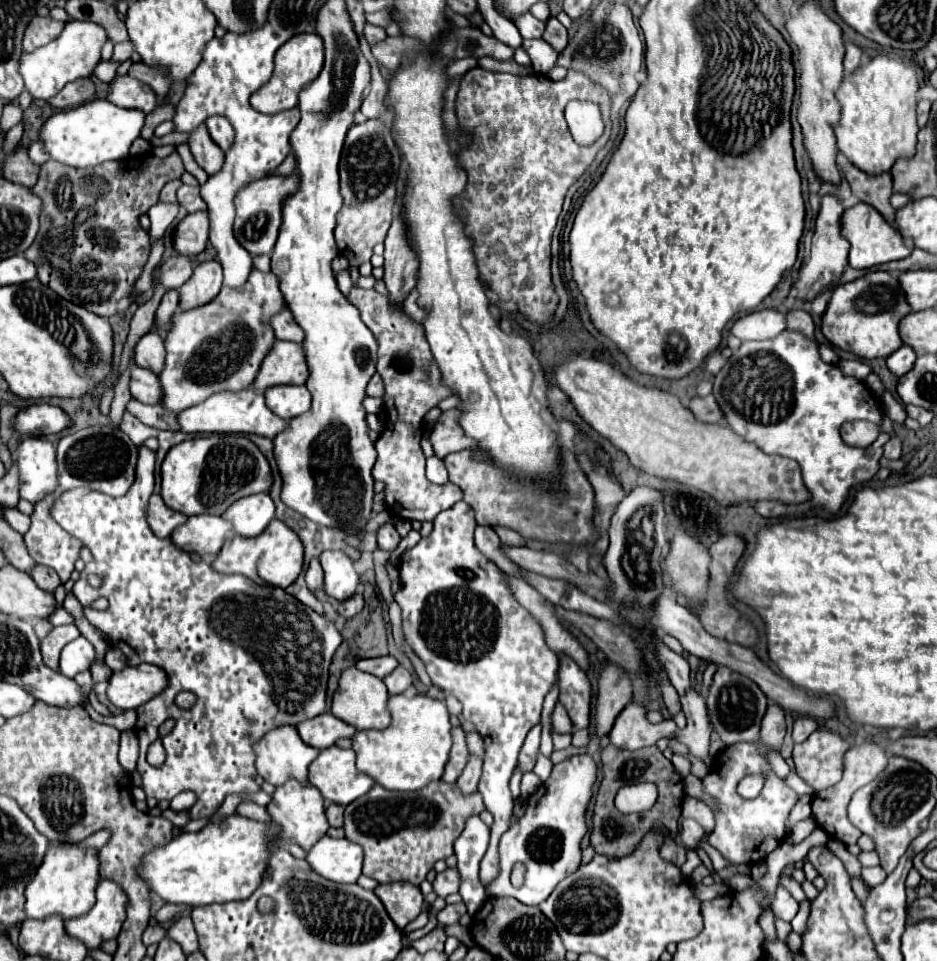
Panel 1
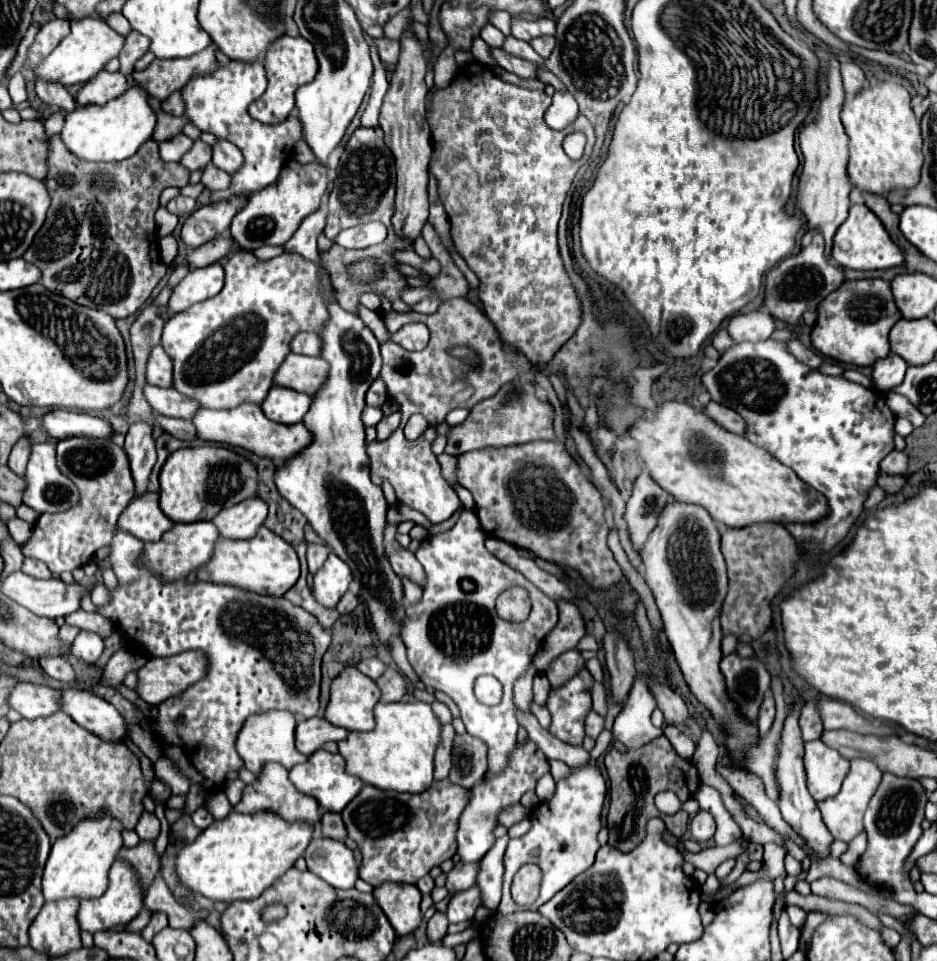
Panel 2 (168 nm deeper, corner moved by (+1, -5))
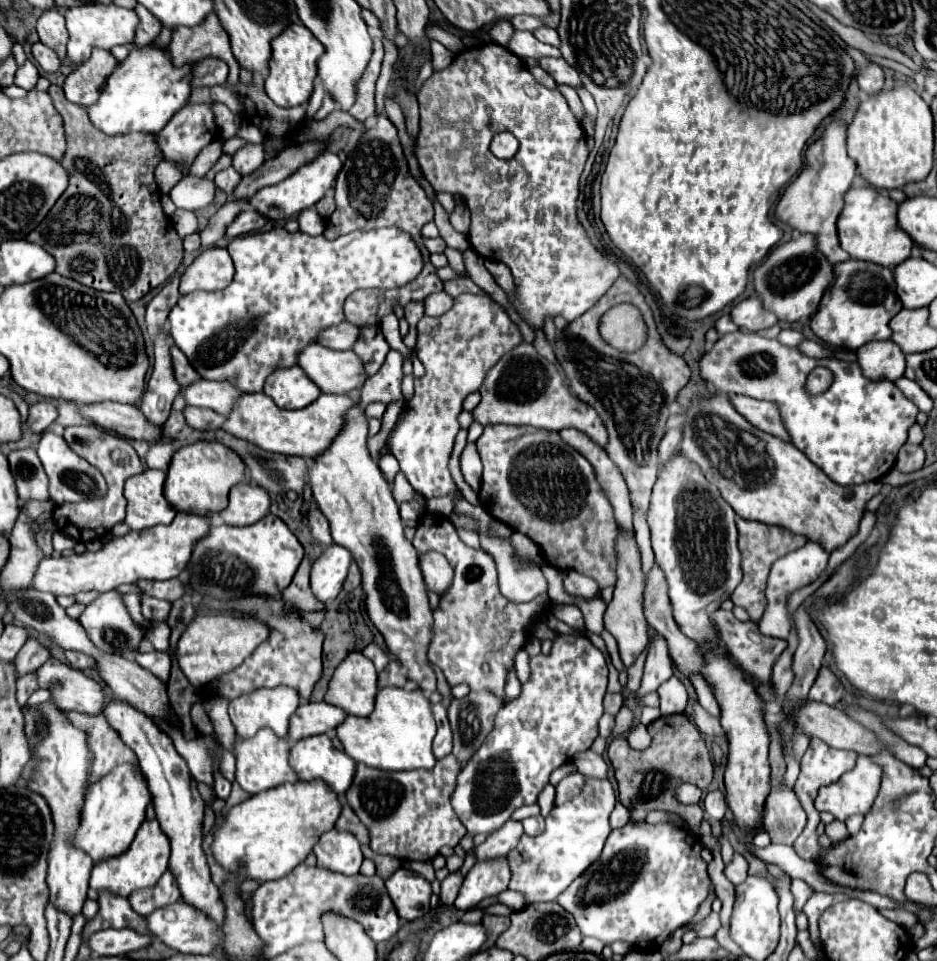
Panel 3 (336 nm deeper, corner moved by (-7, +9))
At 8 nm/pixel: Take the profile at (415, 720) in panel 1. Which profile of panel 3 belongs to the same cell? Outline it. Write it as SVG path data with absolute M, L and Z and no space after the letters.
M383 687L375 699L375 711L367 717L347 715L337 727L337 737L343 743L345 753L369 767L385 771L407 769L433 769L435 757L431 753L431 741L435 737L435 719L431 715L431 703L421 689L405 691L399 687Z

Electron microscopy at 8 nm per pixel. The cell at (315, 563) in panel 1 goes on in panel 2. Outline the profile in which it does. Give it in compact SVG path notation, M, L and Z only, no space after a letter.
M313 543L309 545L309 549L307 549L307 563L309 563L309 573L311 575L315 575L321 569L321 565L327 559L327 555L329 555L329 551L325 547L313 545Z

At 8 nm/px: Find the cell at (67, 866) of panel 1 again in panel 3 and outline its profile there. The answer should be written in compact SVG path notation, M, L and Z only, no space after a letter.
M135 763L119 765L117 769L113 769L113 773L107 773L105 777L101 777L101 781L89 787L81 813L81 825L73 837L75 847L89 853L95 863L121 855L129 849L139 825L145 821L145 811L149 803L151 793L139 767Z

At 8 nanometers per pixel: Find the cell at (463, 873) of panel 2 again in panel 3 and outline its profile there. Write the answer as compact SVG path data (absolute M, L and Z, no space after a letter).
M509 819L501 829L497 829L497 833L489 835L485 843L481 843L479 847L475 847L475 855L477 859L493 859L493 857L501 857L507 855L511 849L517 847L521 835L523 835L523 825L521 821L513 821Z

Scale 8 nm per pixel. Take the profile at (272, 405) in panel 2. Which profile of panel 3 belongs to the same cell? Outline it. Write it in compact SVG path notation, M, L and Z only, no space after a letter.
M293 365L277 369L267 377L265 395L281 409L303 409L313 403L321 391L299 365Z

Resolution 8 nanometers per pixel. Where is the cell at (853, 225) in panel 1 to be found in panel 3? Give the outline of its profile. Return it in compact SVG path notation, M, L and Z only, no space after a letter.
M851 187L843 201L845 205L841 209L841 217L837 219L837 235L841 247L849 253L851 259L895 267L911 255L913 241L905 231L897 227L897 203L891 197L881 195L873 187Z

